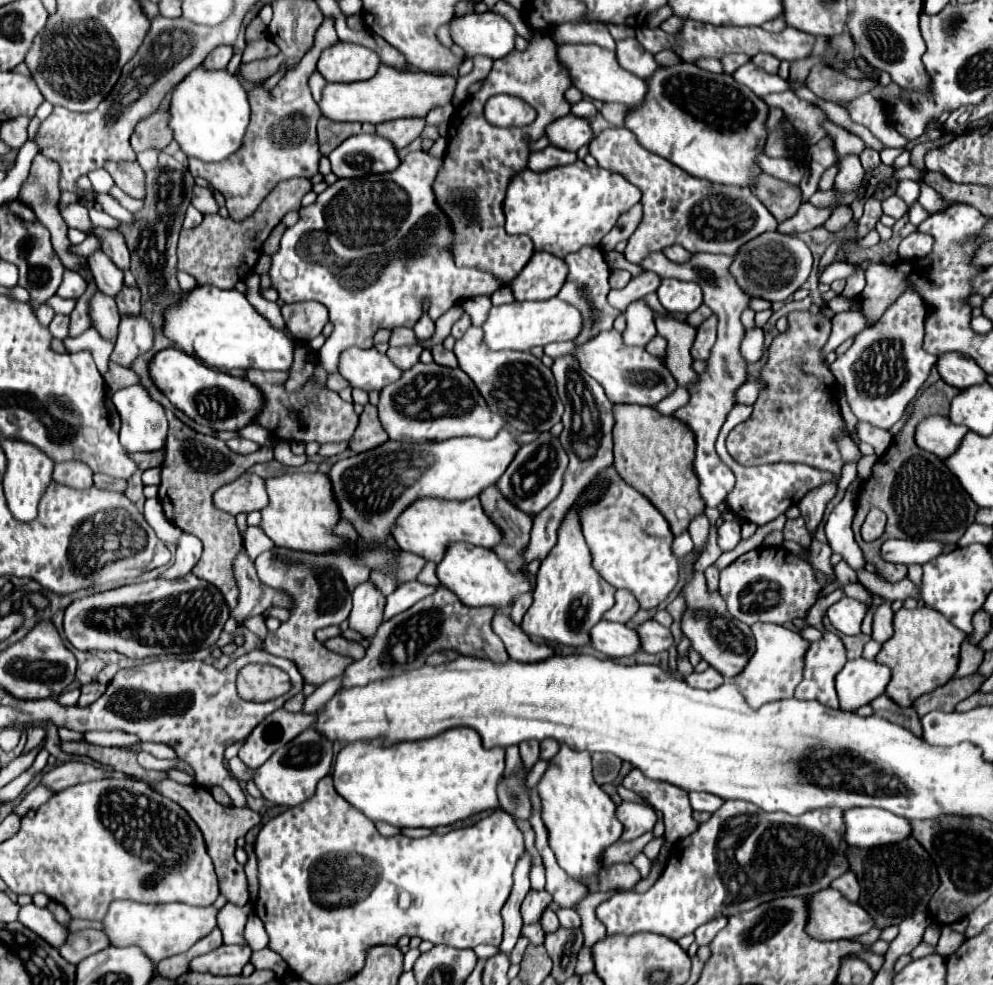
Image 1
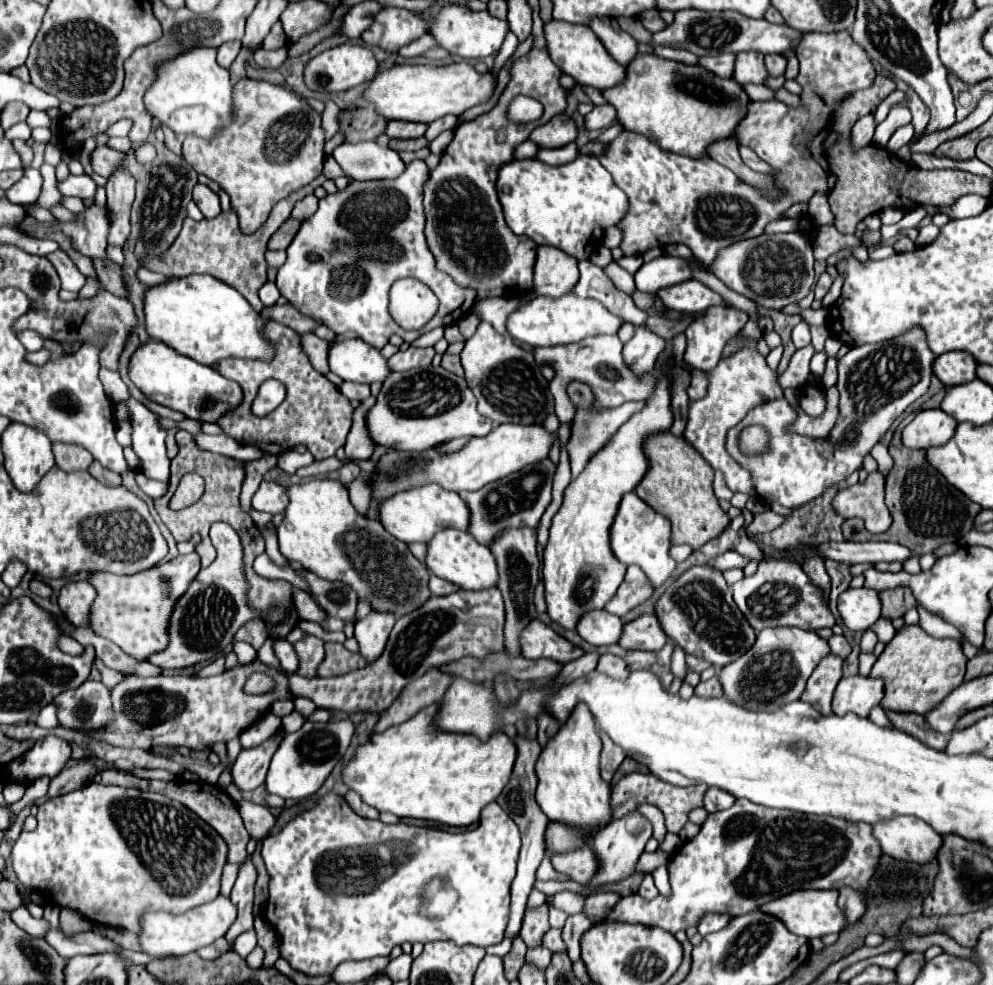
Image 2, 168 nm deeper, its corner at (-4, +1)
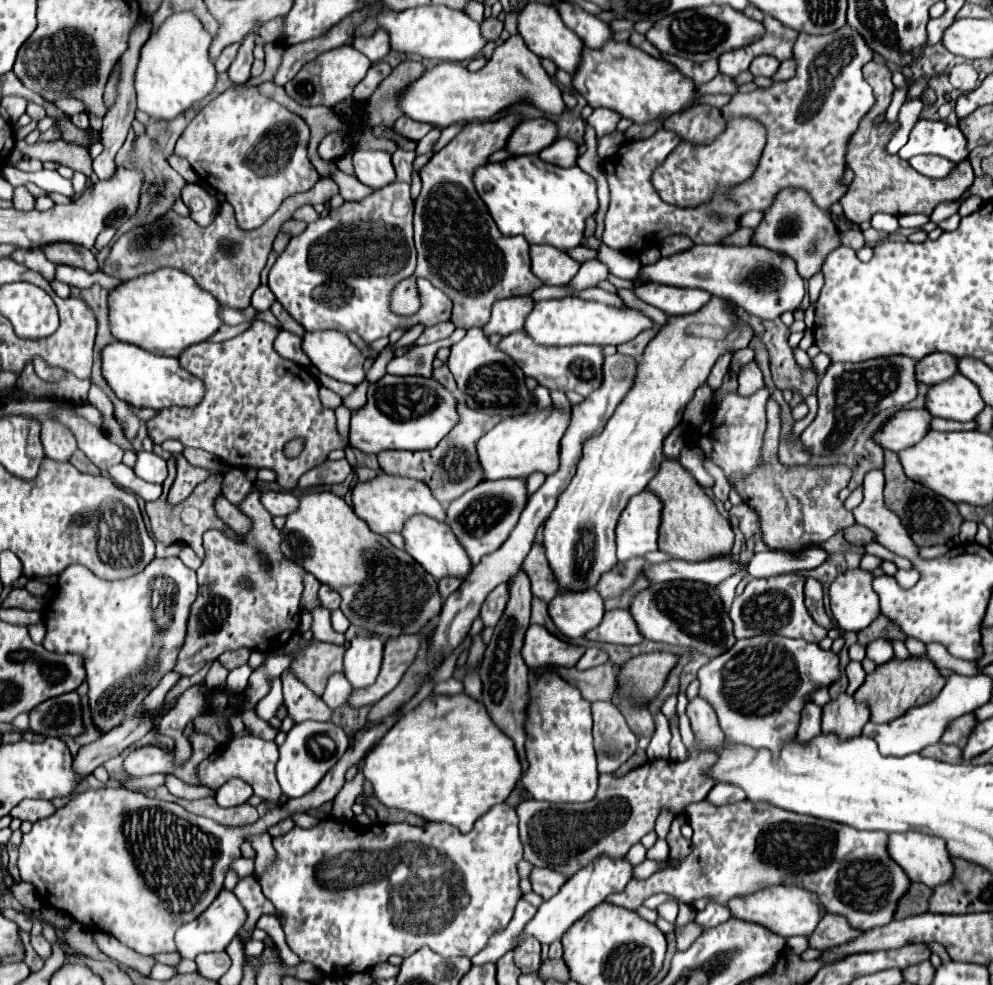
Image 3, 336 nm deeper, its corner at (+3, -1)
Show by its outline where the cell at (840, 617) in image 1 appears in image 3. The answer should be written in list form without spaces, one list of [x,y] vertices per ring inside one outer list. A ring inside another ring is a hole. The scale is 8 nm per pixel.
[[[849,570],[831,584],[831,614],[841,630],[859,632],[879,616],[879,596],[871,588],[873,576],[865,570]]]

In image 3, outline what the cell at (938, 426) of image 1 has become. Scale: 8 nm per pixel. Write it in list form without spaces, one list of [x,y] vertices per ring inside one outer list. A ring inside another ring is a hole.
[[[899,410],[875,434],[875,442],[887,450],[901,452],[915,446],[929,430],[933,416],[923,410]]]

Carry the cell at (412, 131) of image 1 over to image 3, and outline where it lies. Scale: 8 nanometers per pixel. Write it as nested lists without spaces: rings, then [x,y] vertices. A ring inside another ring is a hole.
[[[407,116],[397,118],[395,124],[393,124],[393,130],[397,134],[401,134],[401,136],[405,136],[409,140],[415,140],[415,142],[419,142],[431,128],[433,128],[431,124],[419,124],[415,120],[407,120]]]

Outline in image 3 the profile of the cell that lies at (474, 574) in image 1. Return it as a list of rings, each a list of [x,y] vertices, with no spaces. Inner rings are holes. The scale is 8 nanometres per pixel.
[[[413,516],[413,520],[407,520],[407,528],[403,528],[401,534],[405,538],[405,550],[409,552],[409,556],[413,556],[433,578],[441,580],[447,576],[455,576],[465,580],[471,574],[473,564],[457,536],[451,532],[449,524],[439,524],[429,516]]]

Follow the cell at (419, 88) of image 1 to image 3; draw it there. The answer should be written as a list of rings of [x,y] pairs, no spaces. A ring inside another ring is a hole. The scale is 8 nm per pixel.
[[[513,34],[495,48],[491,60],[477,72],[469,72],[459,62],[441,62],[425,70],[415,82],[401,90],[397,106],[403,116],[411,120],[445,128],[457,120],[489,120],[517,100],[531,100],[539,110],[551,114],[561,114],[565,108],[561,90],[543,70],[539,56],[527,48],[519,34]]]

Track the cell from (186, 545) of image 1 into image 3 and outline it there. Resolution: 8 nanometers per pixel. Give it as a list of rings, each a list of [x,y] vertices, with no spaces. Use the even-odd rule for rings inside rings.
[[[155,558],[143,572],[125,580],[107,582],[97,578],[83,566],[69,566],[61,572],[57,588],[59,596],[55,596],[55,600],[47,602],[43,608],[47,624],[43,646],[57,654],[75,652],[85,658],[91,716],[95,724],[99,724],[103,732],[107,732],[121,724],[127,716],[131,716],[131,712],[139,708],[139,704],[161,680],[161,676],[171,672],[171,668],[175,666],[179,648],[187,632],[187,612],[197,596],[195,572],[187,568],[179,558]]]

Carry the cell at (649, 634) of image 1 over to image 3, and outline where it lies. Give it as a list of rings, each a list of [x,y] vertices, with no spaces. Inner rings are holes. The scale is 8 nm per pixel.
[[[617,608],[617,610],[605,612],[603,624],[599,624],[599,628],[595,628],[595,632],[589,632],[587,640],[633,646],[633,644],[641,644],[645,638],[639,632],[631,612]]]

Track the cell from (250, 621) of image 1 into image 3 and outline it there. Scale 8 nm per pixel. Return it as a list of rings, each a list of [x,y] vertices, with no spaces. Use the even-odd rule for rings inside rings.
[[[285,670],[281,674],[281,680],[283,680],[285,706],[287,706],[293,722],[329,720],[331,708],[319,696],[315,696],[291,670]]]

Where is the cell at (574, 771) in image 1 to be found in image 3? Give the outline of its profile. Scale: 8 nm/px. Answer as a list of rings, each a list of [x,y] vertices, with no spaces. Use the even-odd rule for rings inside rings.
[[[539,676],[531,684],[531,704],[529,704],[529,722],[527,722],[527,762],[529,768],[523,776],[523,786],[535,800],[567,804],[567,802],[589,802],[597,792],[597,766],[595,750],[591,736],[591,704],[581,698],[579,690],[559,680],[559,676]]]

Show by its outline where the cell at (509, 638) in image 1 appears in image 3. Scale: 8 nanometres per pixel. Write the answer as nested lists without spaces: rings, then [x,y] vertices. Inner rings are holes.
[[[531,624],[525,634],[523,644],[523,660],[529,668],[541,668],[541,666],[575,666],[577,660],[583,656],[583,646],[567,644],[553,634],[547,632],[545,626]]]

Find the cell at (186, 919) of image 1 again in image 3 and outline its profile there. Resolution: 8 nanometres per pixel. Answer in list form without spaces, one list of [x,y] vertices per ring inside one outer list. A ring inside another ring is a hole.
[[[221,890],[217,894],[217,898],[213,900],[211,908],[207,908],[203,914],[199,914],[195,920],[183,924],[177,934],[175,934],[175,944],[177,944],[177,952],[183,958],[195,958],[201,952],[221,952],[225,950],[225,946],[233,940],[235,934],[239,934],[243,920],[247,918],[247,914],[243,912],[243,906],[239,904],[239,900],[235,898],[233,892],[229,890]]]

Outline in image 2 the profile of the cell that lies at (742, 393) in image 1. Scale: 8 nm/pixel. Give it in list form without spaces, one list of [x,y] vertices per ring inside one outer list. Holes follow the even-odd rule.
[[[804,346],[800,350],[796,350],[796,354],[790,360],[790,366],[784,374],[780,374],[778,382],[782,388],[800,388],[808,374],[810,374],[810,358],[814,356],[814,348],[812,346]]]

